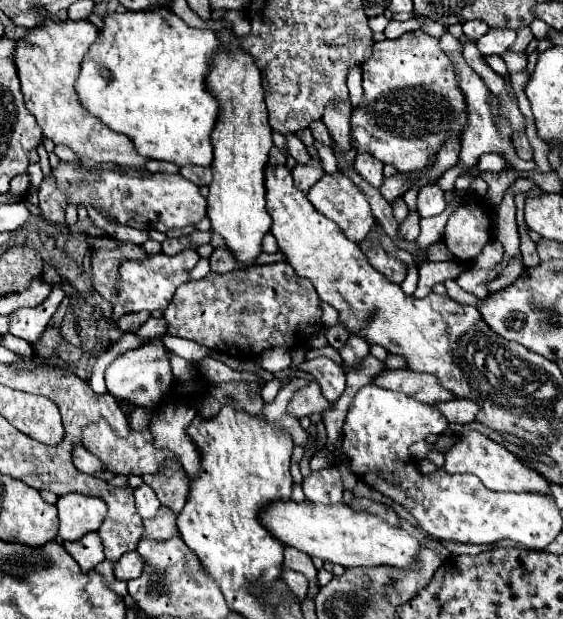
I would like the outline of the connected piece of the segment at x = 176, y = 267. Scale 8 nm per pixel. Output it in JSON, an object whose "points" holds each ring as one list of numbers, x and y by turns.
{"points":[[182,251,174,256,150,255,142,261,124,261,120,265,120,281,118,281,118,303,114,305,112,321,116,323,122,315,130,311,156,311,156,309,166,309,170,304,176,289,189,280,190,271,198,263,198,253,196,251]]}

